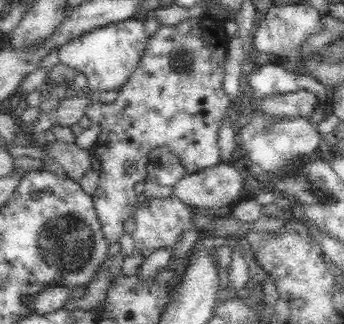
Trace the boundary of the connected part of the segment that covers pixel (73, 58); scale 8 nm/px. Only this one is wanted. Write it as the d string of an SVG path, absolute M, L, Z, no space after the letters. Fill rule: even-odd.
M136 16L82 32L74 40L59 47L59 62L84 74L88 79L86 88L91 92L99 94L120 89L136 70L146 50L150 36L146 33L143 22L144 16Z

